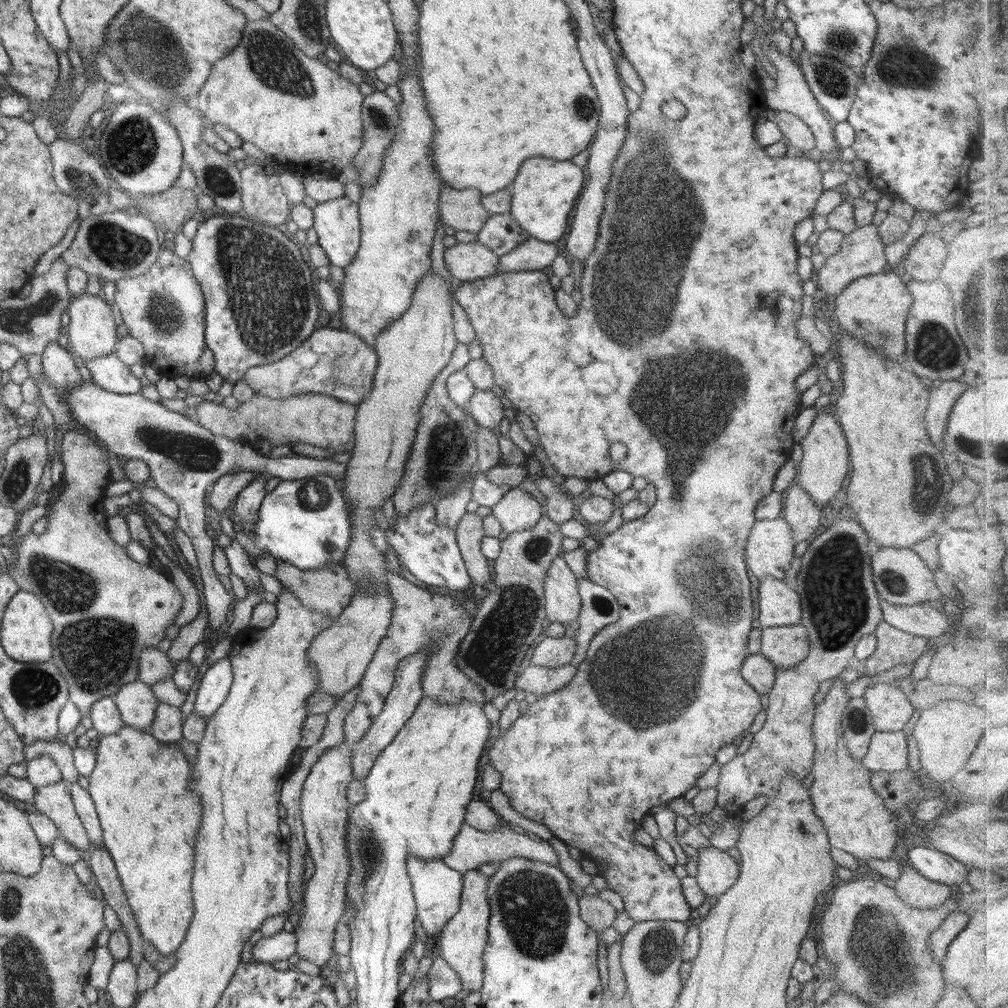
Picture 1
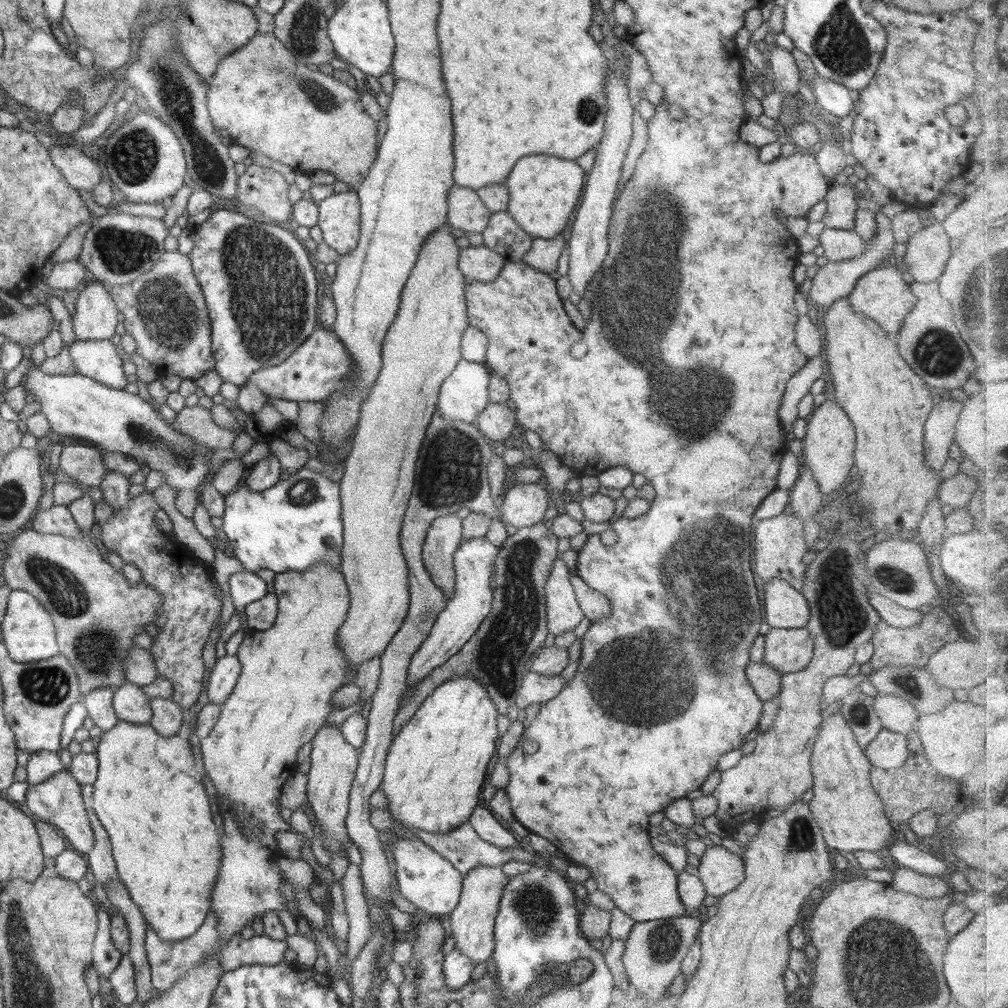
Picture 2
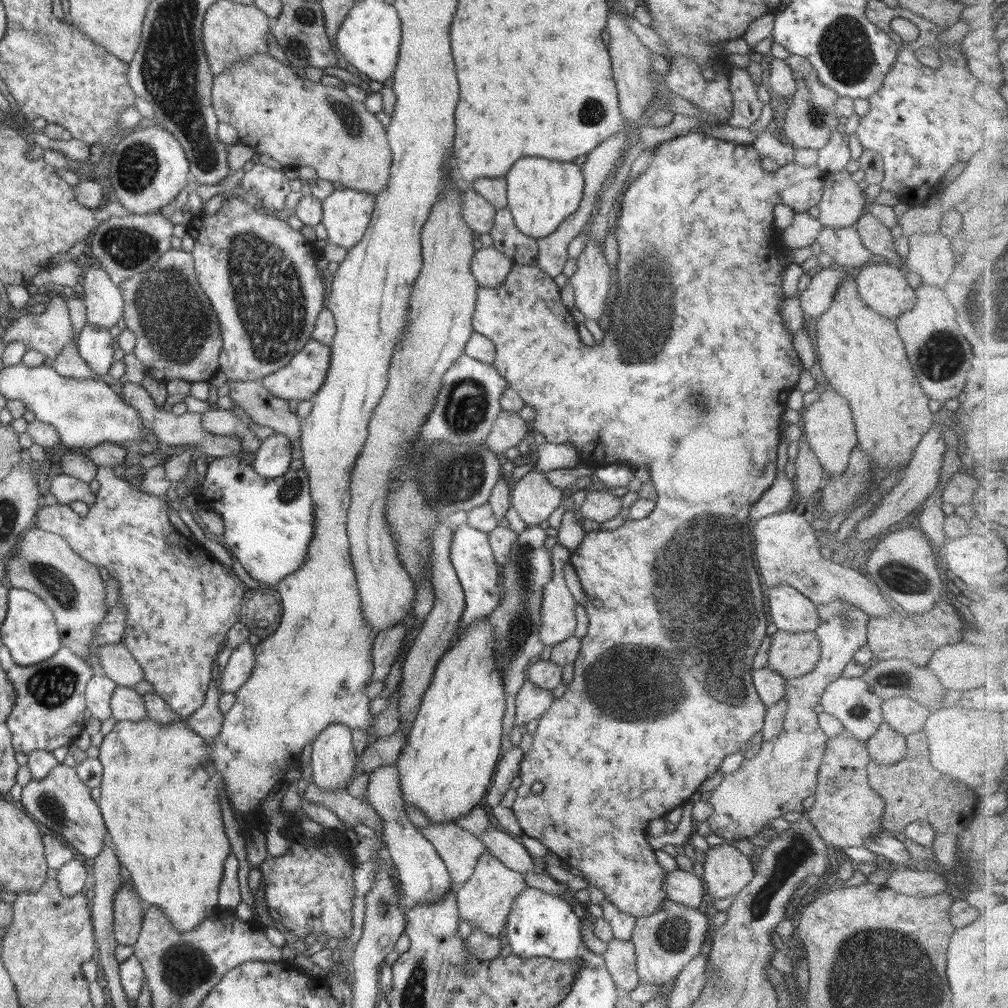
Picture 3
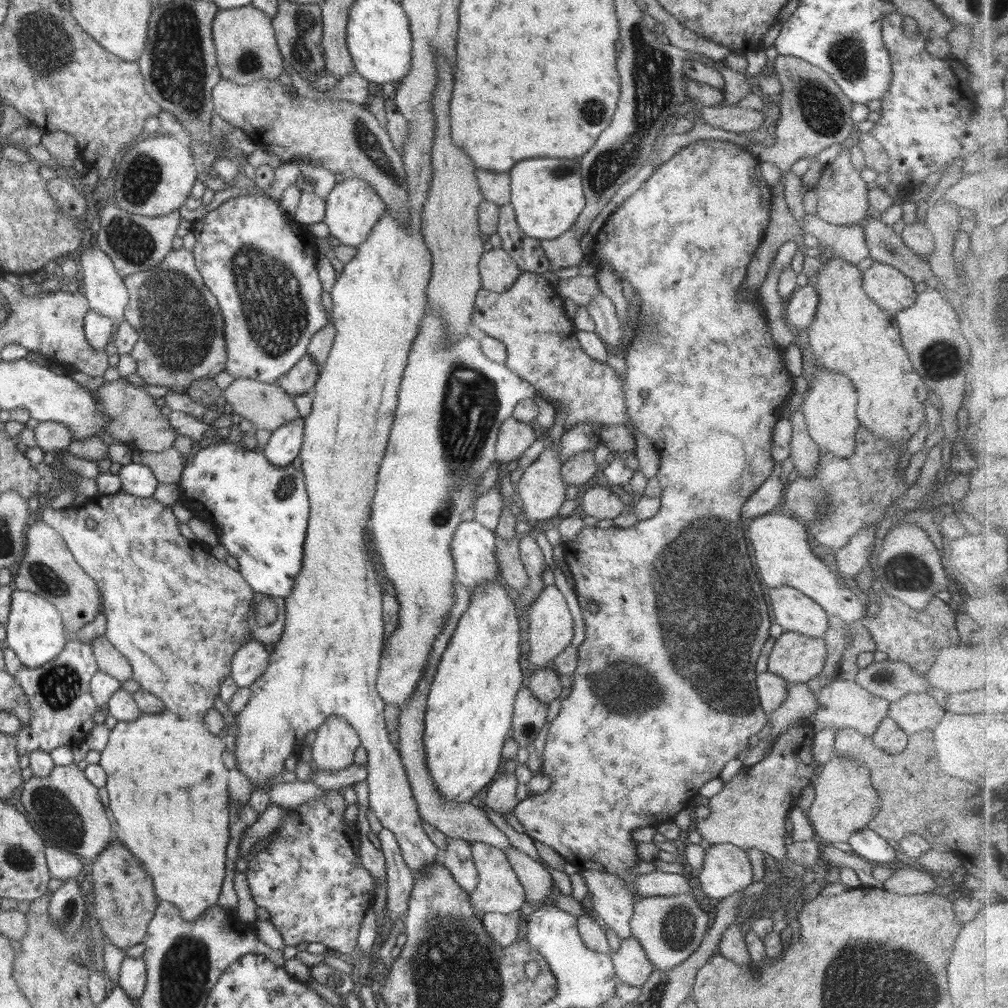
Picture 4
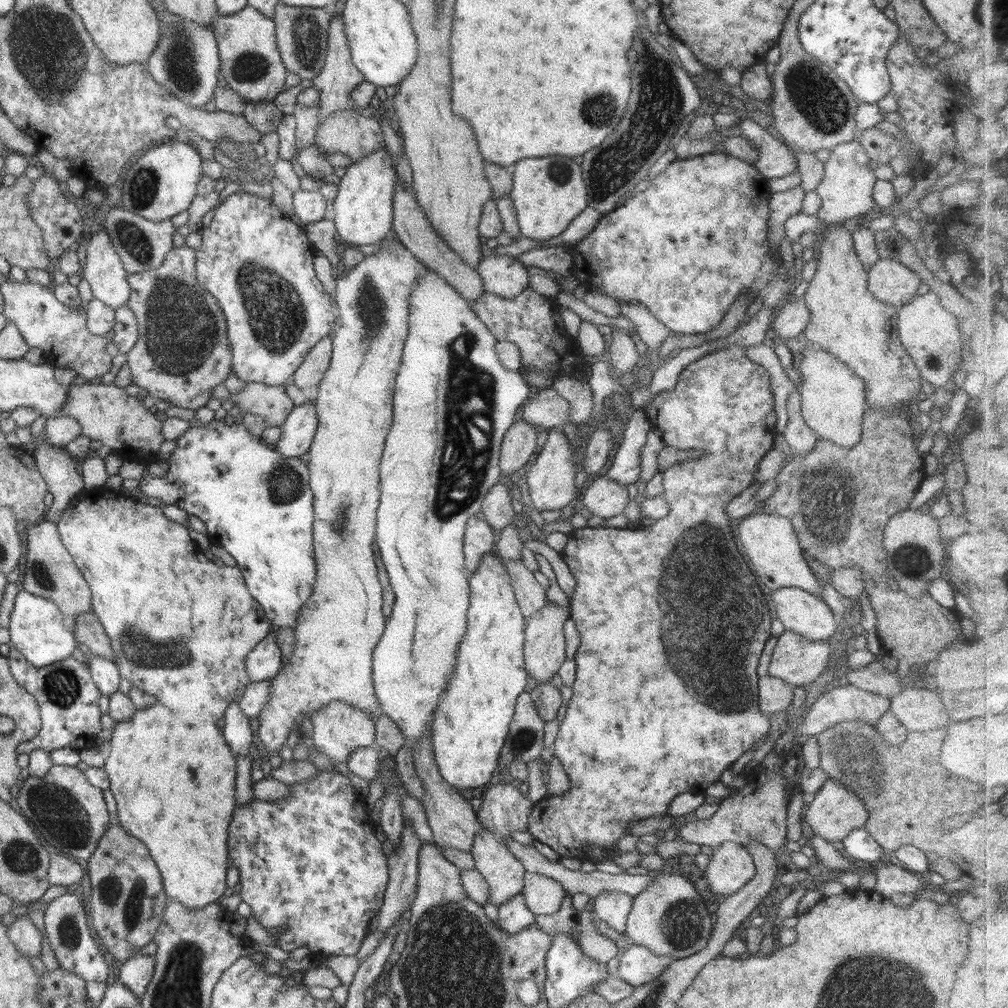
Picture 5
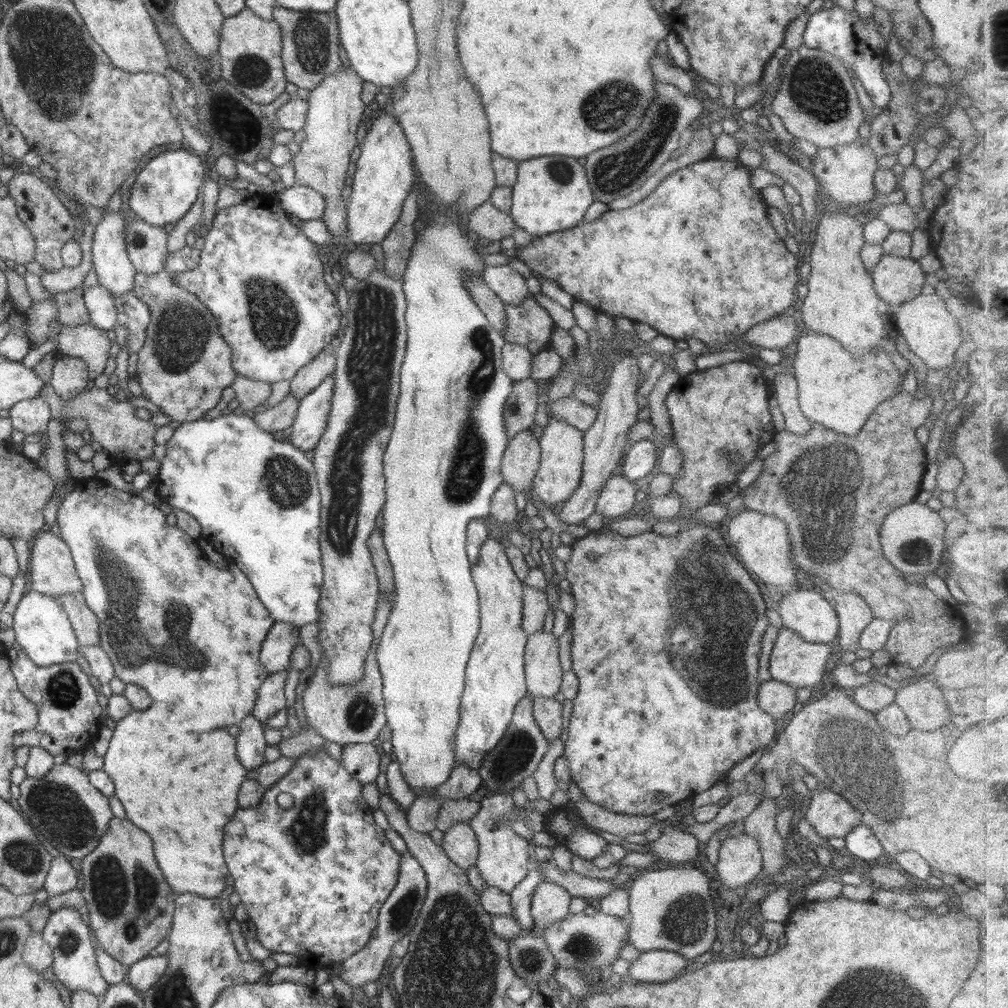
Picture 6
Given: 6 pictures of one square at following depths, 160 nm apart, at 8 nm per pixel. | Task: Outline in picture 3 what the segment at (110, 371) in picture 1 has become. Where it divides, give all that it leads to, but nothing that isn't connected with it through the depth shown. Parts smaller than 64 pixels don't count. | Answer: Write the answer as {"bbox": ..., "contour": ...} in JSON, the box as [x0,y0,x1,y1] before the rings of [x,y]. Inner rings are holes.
{"bbox":[77,323,114,375],"contour":[[[86,323],[77,338],[80,356],[99,375],[108,374],[114,358],[114,340],[108,328],[95,327]]]}

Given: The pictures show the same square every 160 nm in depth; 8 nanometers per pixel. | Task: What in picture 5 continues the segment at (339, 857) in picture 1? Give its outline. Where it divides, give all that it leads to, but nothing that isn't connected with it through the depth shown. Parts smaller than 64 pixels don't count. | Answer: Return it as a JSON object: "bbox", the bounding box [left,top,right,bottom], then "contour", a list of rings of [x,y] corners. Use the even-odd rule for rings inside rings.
{"bbox":[310,701,376,762],"contour":[[[332,701],[324,708],[310,712],[310,720],[313,724],[312,737],[314,744],[333,762],[347,762],[349,754],[360,747],[376,747],[376,727],[374,720],[360,712],[351,704],[342,701]]]}

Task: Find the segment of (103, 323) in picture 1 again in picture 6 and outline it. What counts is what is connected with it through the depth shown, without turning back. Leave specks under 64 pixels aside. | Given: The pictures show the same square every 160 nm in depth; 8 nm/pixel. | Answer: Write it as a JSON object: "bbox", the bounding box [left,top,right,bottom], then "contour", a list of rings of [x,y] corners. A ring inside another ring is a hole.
{"bbox":[92,210,137,297],"contour":[[[122,210],[107,212],[100,223],[96,225],[92,242],[93,268],[96,271],[99,284],[114,297],[133,290],[135,273],[137,272],[129,259],[126,244],[124,244],[127,221],[128,218]]]}

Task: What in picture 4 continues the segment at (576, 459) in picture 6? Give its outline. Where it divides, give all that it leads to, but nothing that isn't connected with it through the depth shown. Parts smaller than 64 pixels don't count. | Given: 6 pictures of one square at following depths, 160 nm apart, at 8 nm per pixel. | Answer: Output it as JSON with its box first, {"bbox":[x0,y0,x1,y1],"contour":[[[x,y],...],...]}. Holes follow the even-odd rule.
{"bbox":[516,446,567,525],"contour":[[[557,446],[546,448],[538,459],[526,468],[516,485],[524,514],[533,525],[551,519],[562,512],[567,485],[560,476],[560,459]]]}

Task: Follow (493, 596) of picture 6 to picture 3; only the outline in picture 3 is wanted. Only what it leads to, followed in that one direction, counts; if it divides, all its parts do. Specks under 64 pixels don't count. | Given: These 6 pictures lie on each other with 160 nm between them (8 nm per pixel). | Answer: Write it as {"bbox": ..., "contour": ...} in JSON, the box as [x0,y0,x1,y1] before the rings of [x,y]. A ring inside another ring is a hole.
{"bbox":[396,617,507,823],"contour":[[[480,617],[475,620],[466,630],[465,633],[441,656],[436,665],[432,680],[423,694],[419,711],[416,713],[416,719],[412,725],[411,731],[406,735],[407,742],[401,750],[399,761],[396,766],[400,775],[400,788],[403,792],[404,800],[417,806],[430,818],[432,823],[446,823],[456,820],[459,816],[467,815],[470,810],[477,806],[486,794],[486,788],[490,786],[494,768],[502,757],[500,750],[500,740],[502,740],[502,718],[507,707],[507,696],[503,683],[503,674],[497,667],[493,648],[495,647],[495,632],[493,626],[489,623],[488,617]]]}

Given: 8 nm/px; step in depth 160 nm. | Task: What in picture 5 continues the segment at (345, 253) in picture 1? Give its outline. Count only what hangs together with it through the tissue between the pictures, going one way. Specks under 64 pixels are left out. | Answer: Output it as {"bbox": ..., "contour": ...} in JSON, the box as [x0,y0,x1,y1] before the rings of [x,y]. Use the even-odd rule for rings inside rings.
{"bbox":[334,149,395,247],"contour":[[[376,149],[363,159],[348,165],[342,177],[334,206],[334,224],[338,237],[344,244],[360,247],[364,244],[380,244],[392,230],[393,198],[395,198],[395,158],[386,149]]]}

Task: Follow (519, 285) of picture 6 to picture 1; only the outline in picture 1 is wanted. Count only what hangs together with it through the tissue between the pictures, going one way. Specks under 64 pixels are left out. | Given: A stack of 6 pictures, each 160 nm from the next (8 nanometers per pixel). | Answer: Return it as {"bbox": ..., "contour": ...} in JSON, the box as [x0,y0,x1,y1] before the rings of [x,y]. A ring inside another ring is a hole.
{"bbox":[445,241,499,284],"contour":[[[478,241],[458,243],[445,250],[445,266],[459,284],[497,273],[499,256]]]}

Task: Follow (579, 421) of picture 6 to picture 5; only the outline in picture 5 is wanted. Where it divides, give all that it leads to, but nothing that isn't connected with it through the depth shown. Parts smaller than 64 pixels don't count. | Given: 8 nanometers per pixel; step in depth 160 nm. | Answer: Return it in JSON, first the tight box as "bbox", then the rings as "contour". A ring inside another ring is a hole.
{"bbox":[520,387,569,429],"contour":[[[552,387],[539,389],[536,396],[530,397],[530,402],[520,408],[522,420],[538,429],[562,426],[569,422],[568,401],[558,395]]]}

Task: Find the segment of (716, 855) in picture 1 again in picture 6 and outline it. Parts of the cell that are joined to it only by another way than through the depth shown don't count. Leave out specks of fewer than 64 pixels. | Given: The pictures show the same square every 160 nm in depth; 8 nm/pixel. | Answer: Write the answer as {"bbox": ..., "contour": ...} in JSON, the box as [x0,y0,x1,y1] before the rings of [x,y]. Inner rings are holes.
{"bbox":[716,831,763,890],"contour":[[[742,831],[724,838],[719,849],[716,868],[724,886],[737,890],[746,888],[763,870],[762,853],[758,841]]]}

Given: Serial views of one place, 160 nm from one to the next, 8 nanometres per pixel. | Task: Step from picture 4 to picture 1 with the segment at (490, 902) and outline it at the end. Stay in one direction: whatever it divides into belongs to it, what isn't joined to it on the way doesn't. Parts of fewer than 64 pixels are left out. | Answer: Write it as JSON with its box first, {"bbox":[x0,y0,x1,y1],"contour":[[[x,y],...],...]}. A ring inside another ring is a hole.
{"bbox":[440,870,490,994],"contour":[[[471,870],[463,874],[463,889],[461,890],[461,903],[459,911],[444,926],[440,934],[440,958],[448,962],[462,982],[462,991],[470,994],[482,989],[482,953],[486,949],[488,939],[488,924],[490,919],[490,905],[488,904],[487,886],[489,876],[484,876],[478,870]]]}

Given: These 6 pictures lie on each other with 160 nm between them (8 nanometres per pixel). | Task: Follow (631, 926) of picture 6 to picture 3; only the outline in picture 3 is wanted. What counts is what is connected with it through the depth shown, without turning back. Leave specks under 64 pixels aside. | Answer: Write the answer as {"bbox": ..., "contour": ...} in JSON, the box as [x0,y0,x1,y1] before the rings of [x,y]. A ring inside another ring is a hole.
{"bbox":[630,901,711,985],"contour":[[[664,901],[659,911],[636,921],[630,943],[635,948],[636,972],[640,981],[666,985],[698,954],[711,931],[704,908],[695,909],[674,901]]]}

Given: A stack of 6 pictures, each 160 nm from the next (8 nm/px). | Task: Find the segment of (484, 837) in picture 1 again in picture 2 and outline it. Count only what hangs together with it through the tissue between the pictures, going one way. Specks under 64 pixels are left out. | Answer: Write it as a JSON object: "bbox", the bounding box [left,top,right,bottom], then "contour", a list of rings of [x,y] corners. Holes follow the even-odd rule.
{"bbox":[413,821,533,876],"contour":[[[466,821],[458,825],[454,830],[445,833],[429,833],[426,831],[413,830],[413,834],[418,837],[426,846],[433,848],[440,856],[443,856],[448,862],[454,865],[454,868],[463,876],[471,869],[479,866],[500,867],[508,861],[522,861],[532,863],[533,856],[519,848],[505,848],[502,850],[499,846],[494,846],[485,840],[482,840],[478,833]]]}

